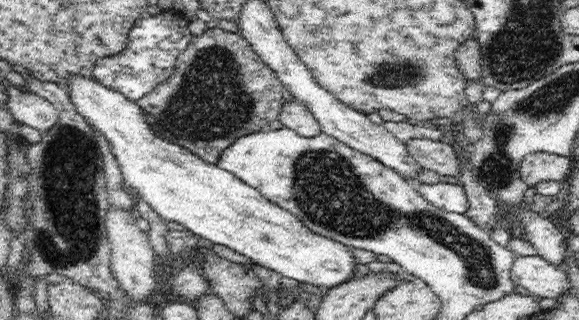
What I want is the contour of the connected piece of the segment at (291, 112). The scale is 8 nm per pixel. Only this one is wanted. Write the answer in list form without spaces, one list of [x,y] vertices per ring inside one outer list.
[[[295,99],[283,104],[277,126],[285,126],[307,138],[313,138],[322,132],[312,112]]]

